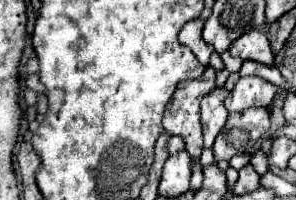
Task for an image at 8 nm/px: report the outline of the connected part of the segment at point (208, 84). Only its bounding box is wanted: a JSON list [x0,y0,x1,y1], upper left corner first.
[164,66,216,160]

